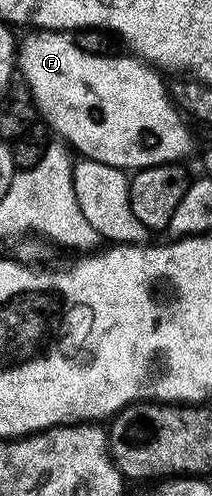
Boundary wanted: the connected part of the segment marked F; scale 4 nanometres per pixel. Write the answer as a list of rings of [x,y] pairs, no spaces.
[[[31,31],[17,45],[17,73],[22,84],[31,91],[38,116],[47,120],[47,125],[80,158],[109,163],[124,171],[151,168],[159,164],[186,162],[186,157],[195,149],[191,138],[192,126],[181,116],[171,99],[168,86],[147,62],[134,55],[127,57],[98,57],[86,53],[75,41],[70,41],[63,31]]]

